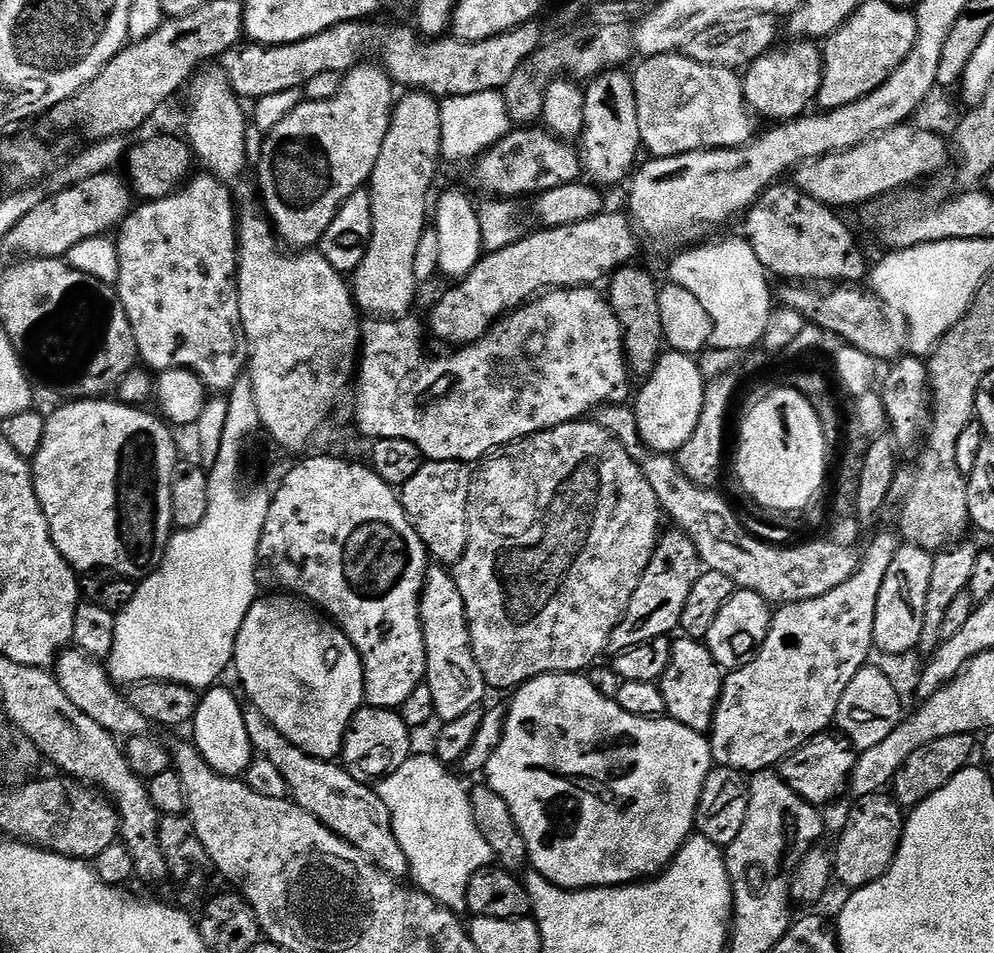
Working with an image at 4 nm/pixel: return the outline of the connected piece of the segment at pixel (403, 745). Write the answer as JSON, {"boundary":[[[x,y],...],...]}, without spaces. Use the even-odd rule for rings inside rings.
{"boundary":[[[361,707],[352,715],[352,721],[344,735],[342,764],[350,775],[365,782],[376,782],[390,775],[402,762],[413,755],[412,736],[408,724],[401,718],[399,711],[390,708]]]}

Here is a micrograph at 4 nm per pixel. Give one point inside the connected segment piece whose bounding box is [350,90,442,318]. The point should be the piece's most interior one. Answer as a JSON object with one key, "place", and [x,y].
{"place":[384,284]}

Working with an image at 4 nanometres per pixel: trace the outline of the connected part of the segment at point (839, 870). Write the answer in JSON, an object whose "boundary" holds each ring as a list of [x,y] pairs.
{"boundary":[[[887,791],[875,792],[861,796],[856,805],[848,812],[848,821],[840,832],[840,841],[832,856],[832,870],[837,881],[848,887],[848,890],[865,888],[870,882],[878,882],[894,862],[896,852],[900,849],[900,839],[904,833],[905,813],[895,796]]]}

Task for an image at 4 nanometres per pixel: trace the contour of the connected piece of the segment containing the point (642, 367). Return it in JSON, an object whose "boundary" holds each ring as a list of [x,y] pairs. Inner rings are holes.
{"boundary":[[[621,266],[607,281],[606,299],[618,318],[624,332],[624,357],[633,377],[646,378],[654,370],[665,351],[664,331],[662,330],[662,310],[658,310],[661,285],[644,268]]]}

